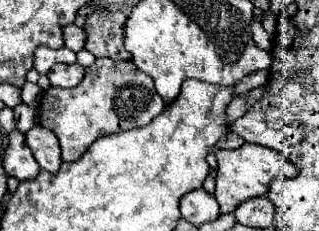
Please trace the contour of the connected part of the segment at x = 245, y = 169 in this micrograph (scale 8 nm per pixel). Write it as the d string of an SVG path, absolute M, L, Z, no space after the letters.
M244 144L236 150L218 150L216 160L218 160L218 172L216 172L214 196L220 204L220 214L234 212L242 202L246 202L250 198L266 196L270 182L276 178L298 176L296 166L290 160L286 160L280 152L266 148L266 146L256 146L256 144Z

